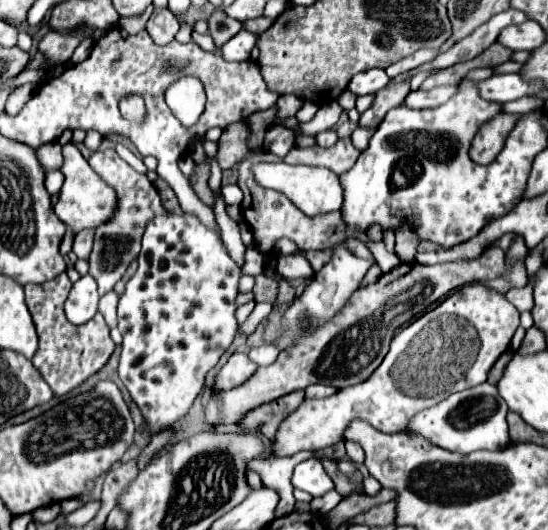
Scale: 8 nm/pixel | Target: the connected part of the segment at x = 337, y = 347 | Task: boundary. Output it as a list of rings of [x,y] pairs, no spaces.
[[[489,246],[475,260],[455,260],[435,266],[395,266],[377,282],[365,288],[357,288],[357,292],[353,292],[353,296],[349,298],[349,304],[345,304],[345,308],[341,308],[341,312],[333,316],[329,324],[321,324],[321,328],[317,328],[313,336],[305,336],[301,344],[293,344],[293,348],[281,352],[275,364],[259,368],[245,384],[223,392],[223,406],[211,400],[205,410],[207,422],[215,424],[217,420],[221,420],[221,424],[237,424],[241,416],[245,416],[245,412],[261,404],[273,402],[295,390],[305,390],[309,384],[321,382],[341,390],[367,380],[383,362],[395,330],[407,324],[415,314],[421,316],[423,312],[427,312],[431,304],[441,300],[451,290],[467,282],[489,282],[501,274],[507,274],[513,286],[525,286],[525,266],[521,262],[513,262],[511,266],[509,262],[505,264],[505,256],[507,252],[503,252],[499,246]]]

